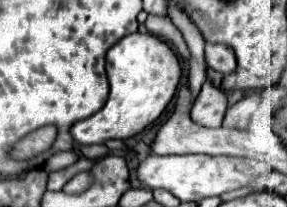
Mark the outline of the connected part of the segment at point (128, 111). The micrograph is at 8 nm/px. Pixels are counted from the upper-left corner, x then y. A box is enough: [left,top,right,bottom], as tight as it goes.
[70,33,182,145]

